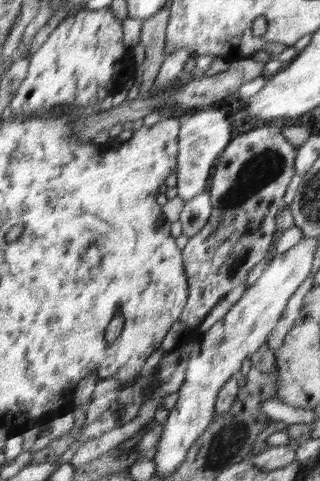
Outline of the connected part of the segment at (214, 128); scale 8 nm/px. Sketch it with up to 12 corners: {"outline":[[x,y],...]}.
{"outline":[[225,110],[193,111],[178,134],[177,195],[205,191],[231,142]]}

